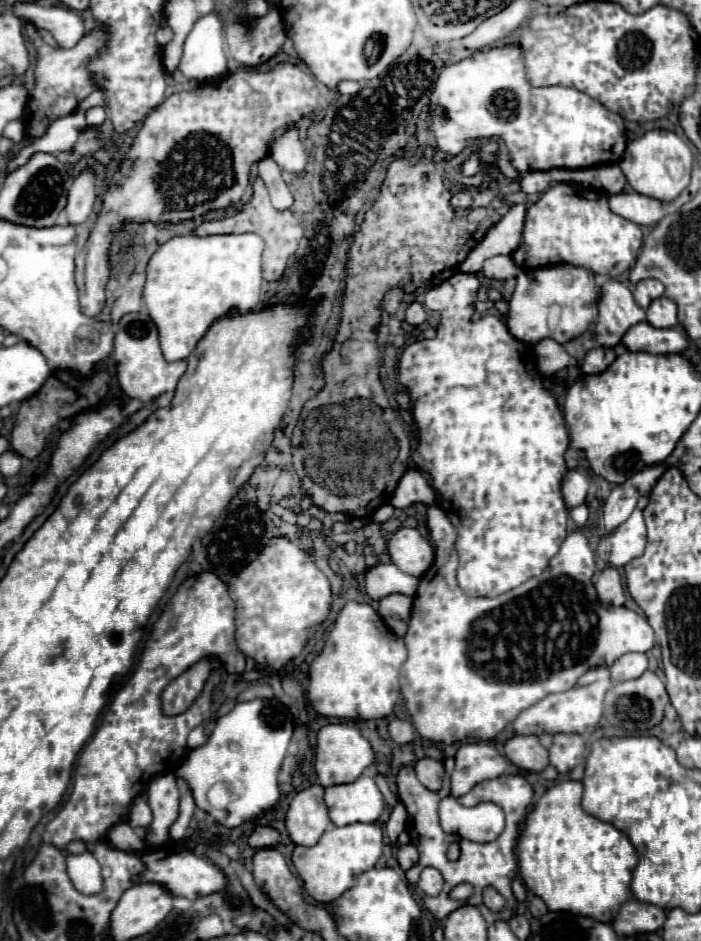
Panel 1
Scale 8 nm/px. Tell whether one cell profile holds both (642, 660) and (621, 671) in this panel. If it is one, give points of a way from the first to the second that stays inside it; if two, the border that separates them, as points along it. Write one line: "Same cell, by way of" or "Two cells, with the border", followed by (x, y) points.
Same cell, by way of (631, 669)

